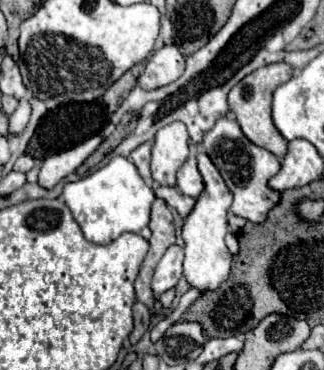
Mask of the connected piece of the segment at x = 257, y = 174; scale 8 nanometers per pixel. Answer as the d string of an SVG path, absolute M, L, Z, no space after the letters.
M221 116L215 122L215 126L209 132L205 132L201 144L205 148L205 154L217 166L217 170L221 172L221 176L227 182L229 190L233 192L231 212L245 218L245 220L251 220L251 222L265 220L269 208L273 208L281 198L279 192L275 192L267 186L267 180L273 174L277 174L279 168L281 168L277 156L273 156L269 150L249 142L245 138L245 134L241 132L237 120L233 120L231 116Z

